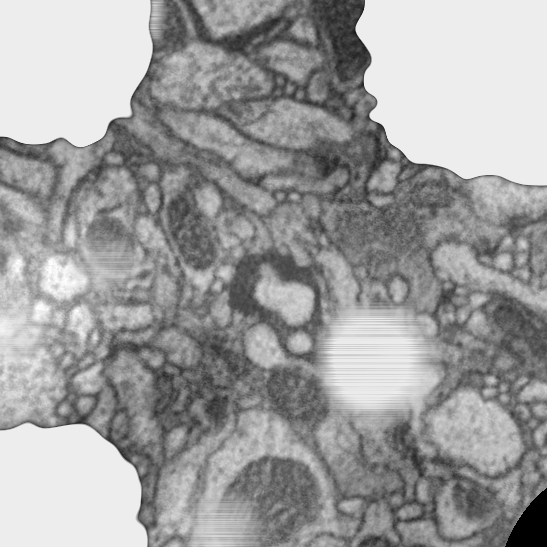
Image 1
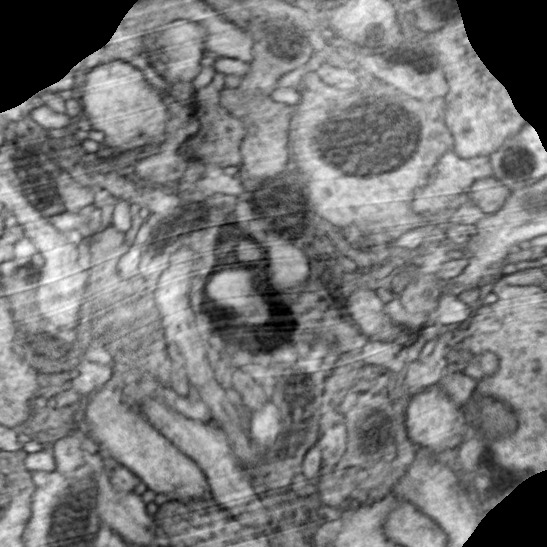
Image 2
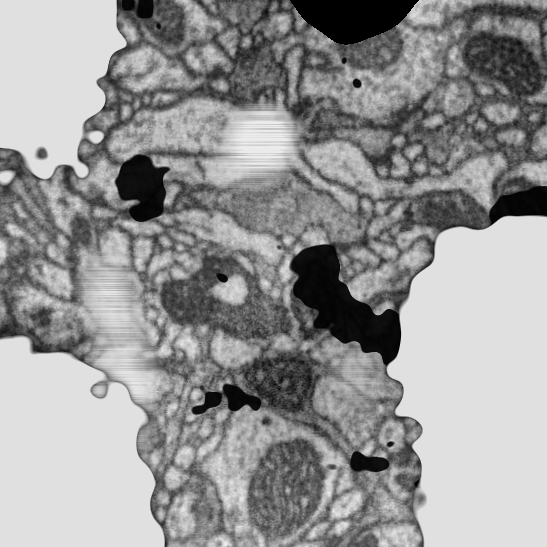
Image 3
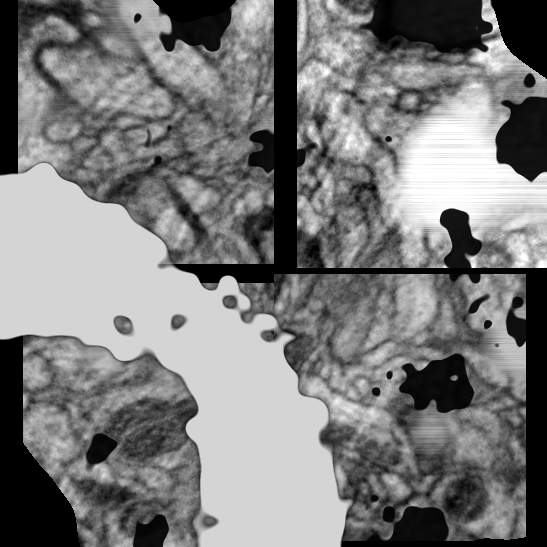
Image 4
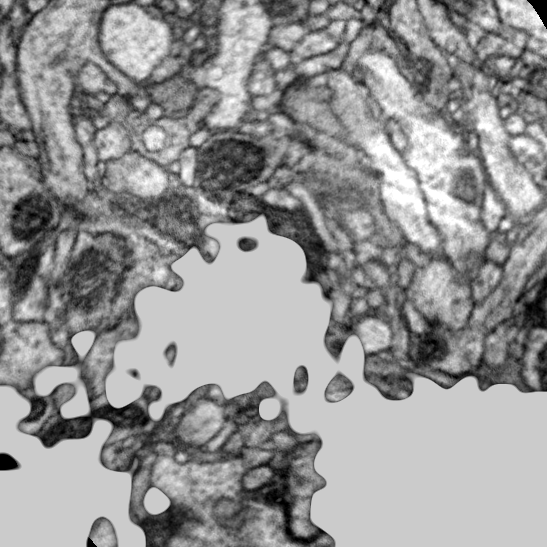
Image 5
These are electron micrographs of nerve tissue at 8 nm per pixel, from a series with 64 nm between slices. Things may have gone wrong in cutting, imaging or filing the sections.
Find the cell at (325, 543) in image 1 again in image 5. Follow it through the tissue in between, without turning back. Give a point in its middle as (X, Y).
(65, 240)

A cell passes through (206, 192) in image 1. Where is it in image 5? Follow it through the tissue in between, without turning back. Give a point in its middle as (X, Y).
(370, 335)

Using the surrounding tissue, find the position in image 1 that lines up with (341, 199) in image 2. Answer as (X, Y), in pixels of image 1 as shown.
(256, 435)

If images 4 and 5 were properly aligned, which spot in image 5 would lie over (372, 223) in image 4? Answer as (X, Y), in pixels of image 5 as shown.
(375, 211)

